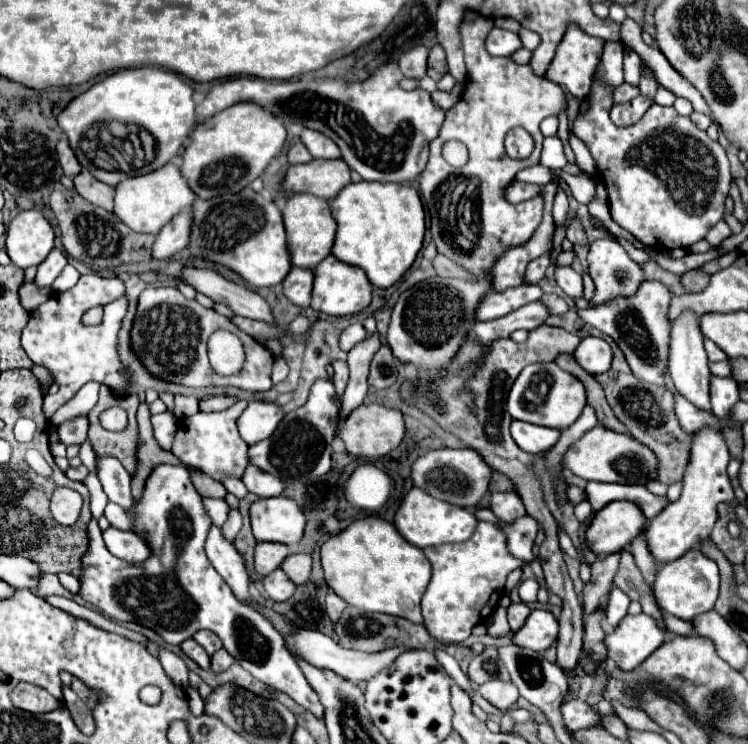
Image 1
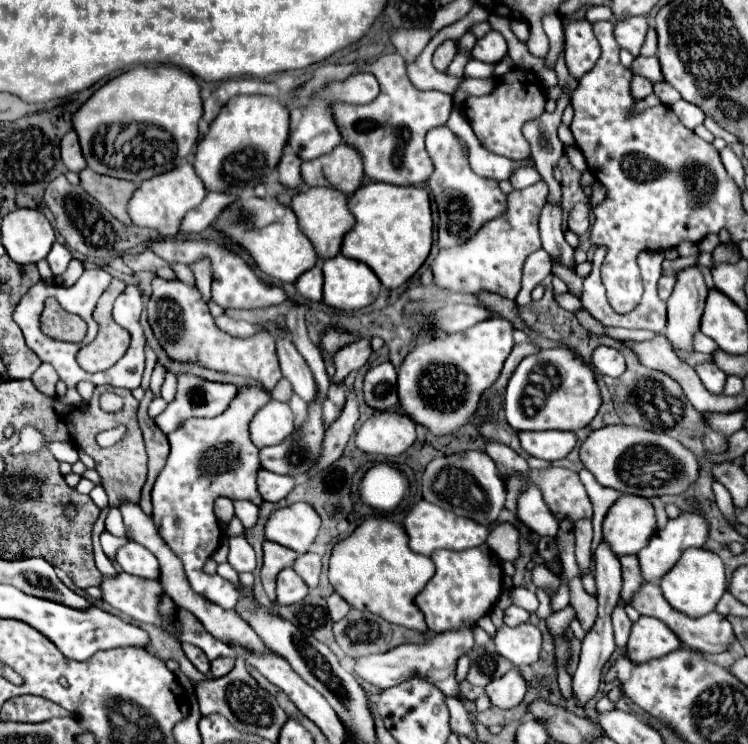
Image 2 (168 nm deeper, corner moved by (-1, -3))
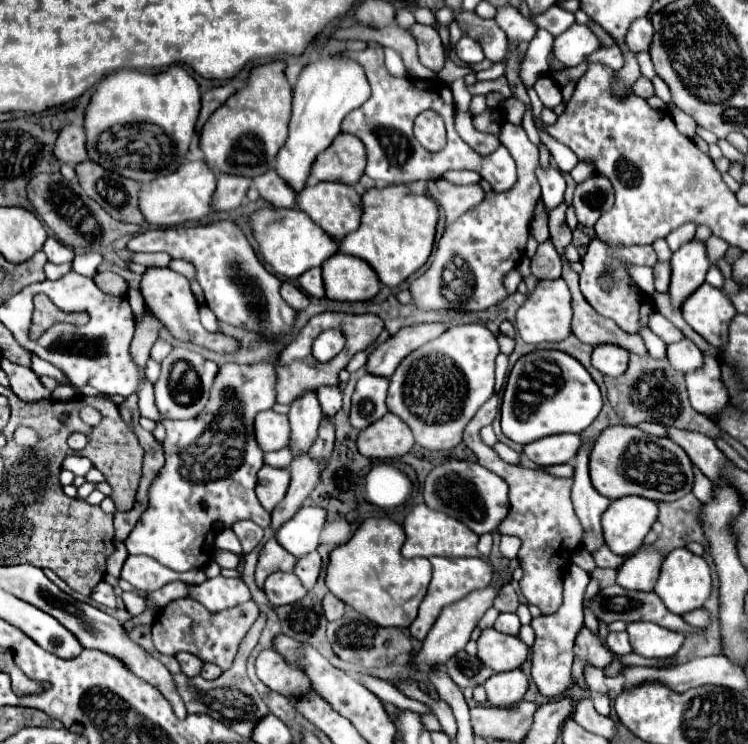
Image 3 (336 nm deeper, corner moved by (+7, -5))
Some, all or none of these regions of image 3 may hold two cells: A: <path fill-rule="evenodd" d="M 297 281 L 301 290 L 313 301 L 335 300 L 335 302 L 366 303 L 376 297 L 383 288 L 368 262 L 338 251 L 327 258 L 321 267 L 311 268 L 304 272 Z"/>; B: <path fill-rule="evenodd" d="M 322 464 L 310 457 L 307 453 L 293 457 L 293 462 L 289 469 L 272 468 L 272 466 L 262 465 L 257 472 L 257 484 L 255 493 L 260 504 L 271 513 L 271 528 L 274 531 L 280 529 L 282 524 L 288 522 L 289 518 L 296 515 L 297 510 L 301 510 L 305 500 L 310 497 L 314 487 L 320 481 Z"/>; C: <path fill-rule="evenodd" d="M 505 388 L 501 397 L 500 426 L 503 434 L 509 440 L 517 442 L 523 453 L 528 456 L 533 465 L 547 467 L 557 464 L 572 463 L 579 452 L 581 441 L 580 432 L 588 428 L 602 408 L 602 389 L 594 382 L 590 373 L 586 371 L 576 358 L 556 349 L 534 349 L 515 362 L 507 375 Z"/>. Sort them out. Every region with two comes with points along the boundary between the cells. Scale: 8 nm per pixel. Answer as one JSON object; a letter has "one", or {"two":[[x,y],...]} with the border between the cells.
{"A":{"two":[[321,267],[320,275],[325,299]]},"B":{"two":[[289,469],[290,479],[287,490],[283,498],[273,508],[272,513]]},"C":{"two":[[578,435],[568,432],[552,434],[539,437],[522,447]]}}

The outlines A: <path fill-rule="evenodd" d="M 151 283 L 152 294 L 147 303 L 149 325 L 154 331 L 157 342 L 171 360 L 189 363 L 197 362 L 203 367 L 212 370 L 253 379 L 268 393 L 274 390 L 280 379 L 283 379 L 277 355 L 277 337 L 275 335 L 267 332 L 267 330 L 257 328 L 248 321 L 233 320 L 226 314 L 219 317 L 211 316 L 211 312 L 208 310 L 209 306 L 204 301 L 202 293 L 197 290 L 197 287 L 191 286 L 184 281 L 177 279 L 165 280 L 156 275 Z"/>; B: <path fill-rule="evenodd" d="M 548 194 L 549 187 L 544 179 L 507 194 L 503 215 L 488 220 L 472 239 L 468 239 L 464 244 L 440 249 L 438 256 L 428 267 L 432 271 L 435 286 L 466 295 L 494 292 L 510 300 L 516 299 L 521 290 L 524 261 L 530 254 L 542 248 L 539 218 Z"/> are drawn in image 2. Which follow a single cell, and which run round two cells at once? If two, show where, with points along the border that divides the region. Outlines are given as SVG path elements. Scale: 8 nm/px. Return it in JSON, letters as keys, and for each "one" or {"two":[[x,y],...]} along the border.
{"A":{"two":[[215,317],[215,324],[232,336],[246,337],[253,334],[258,328]]},"B":"one"}

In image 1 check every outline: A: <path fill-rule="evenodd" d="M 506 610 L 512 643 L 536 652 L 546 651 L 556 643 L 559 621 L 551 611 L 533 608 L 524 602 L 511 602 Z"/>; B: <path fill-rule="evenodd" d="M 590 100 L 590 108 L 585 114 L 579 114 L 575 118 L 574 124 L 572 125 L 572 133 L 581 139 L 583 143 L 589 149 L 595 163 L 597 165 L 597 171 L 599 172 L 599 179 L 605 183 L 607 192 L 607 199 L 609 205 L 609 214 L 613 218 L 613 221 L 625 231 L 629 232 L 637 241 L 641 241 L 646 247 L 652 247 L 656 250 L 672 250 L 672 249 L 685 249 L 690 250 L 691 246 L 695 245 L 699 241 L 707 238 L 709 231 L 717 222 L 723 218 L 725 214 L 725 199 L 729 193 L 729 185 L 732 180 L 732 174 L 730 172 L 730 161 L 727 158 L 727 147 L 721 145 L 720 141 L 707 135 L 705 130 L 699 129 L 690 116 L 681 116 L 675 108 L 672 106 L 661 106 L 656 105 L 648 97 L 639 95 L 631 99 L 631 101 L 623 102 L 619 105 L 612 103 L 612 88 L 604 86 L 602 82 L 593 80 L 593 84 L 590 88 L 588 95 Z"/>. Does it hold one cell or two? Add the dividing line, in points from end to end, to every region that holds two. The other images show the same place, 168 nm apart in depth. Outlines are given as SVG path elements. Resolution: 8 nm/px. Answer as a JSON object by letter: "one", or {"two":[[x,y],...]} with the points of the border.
{"A":{"two":[[533,608],[526,616],[524,623],[512,633]]},"B":{"two":[[613,103],[609,110],[609,117],[619,126],[635,123],[653,103]]}}

